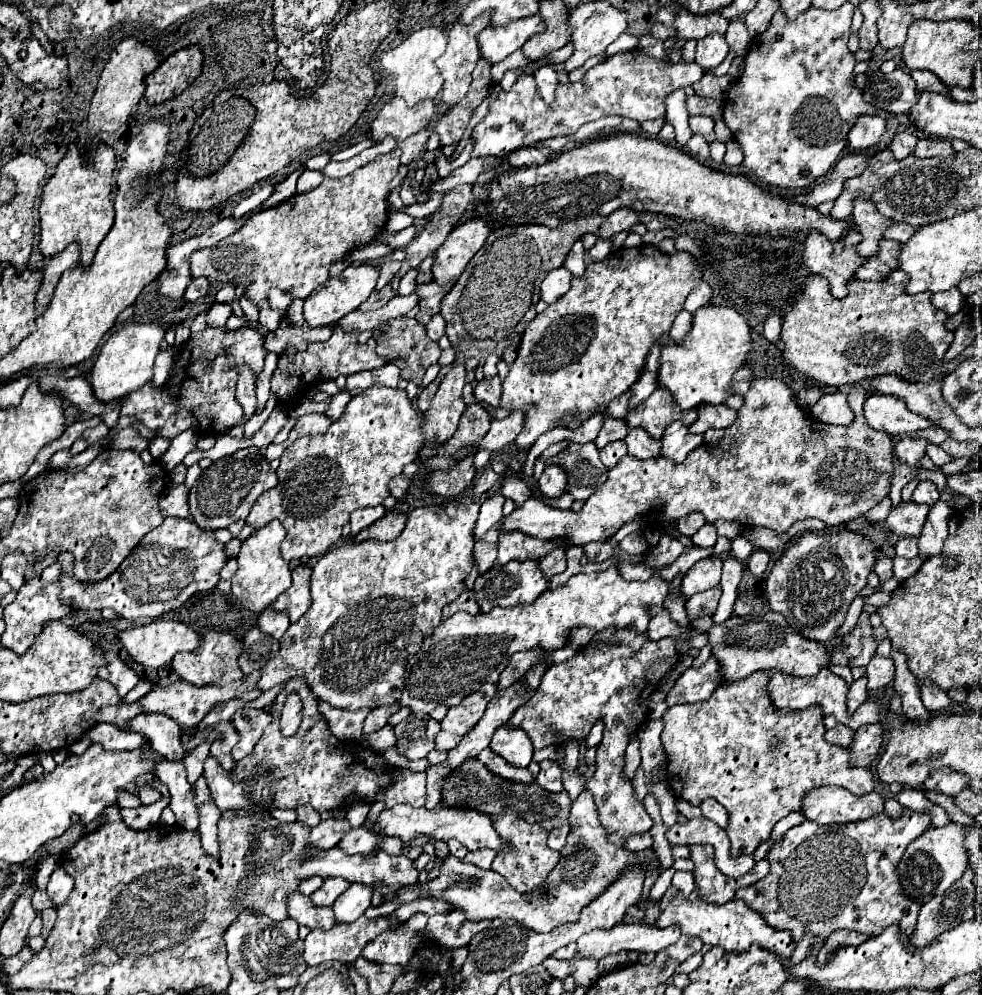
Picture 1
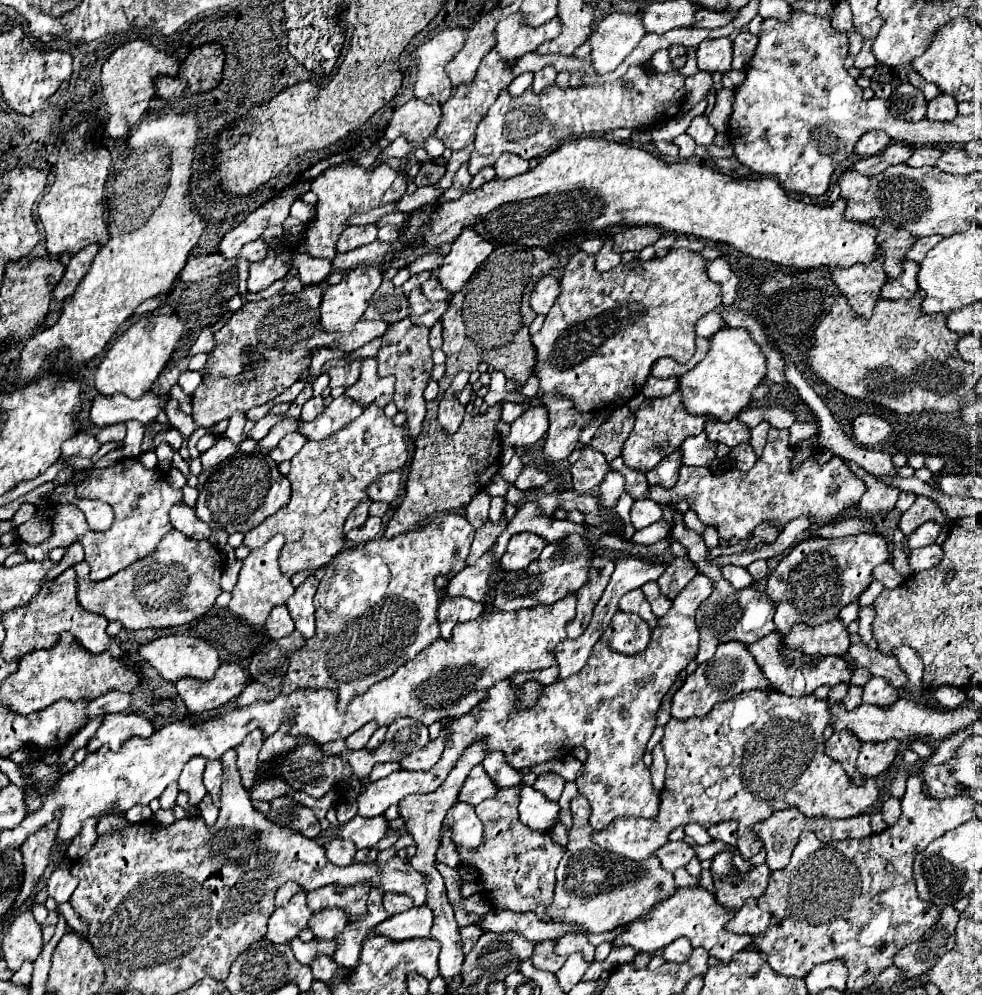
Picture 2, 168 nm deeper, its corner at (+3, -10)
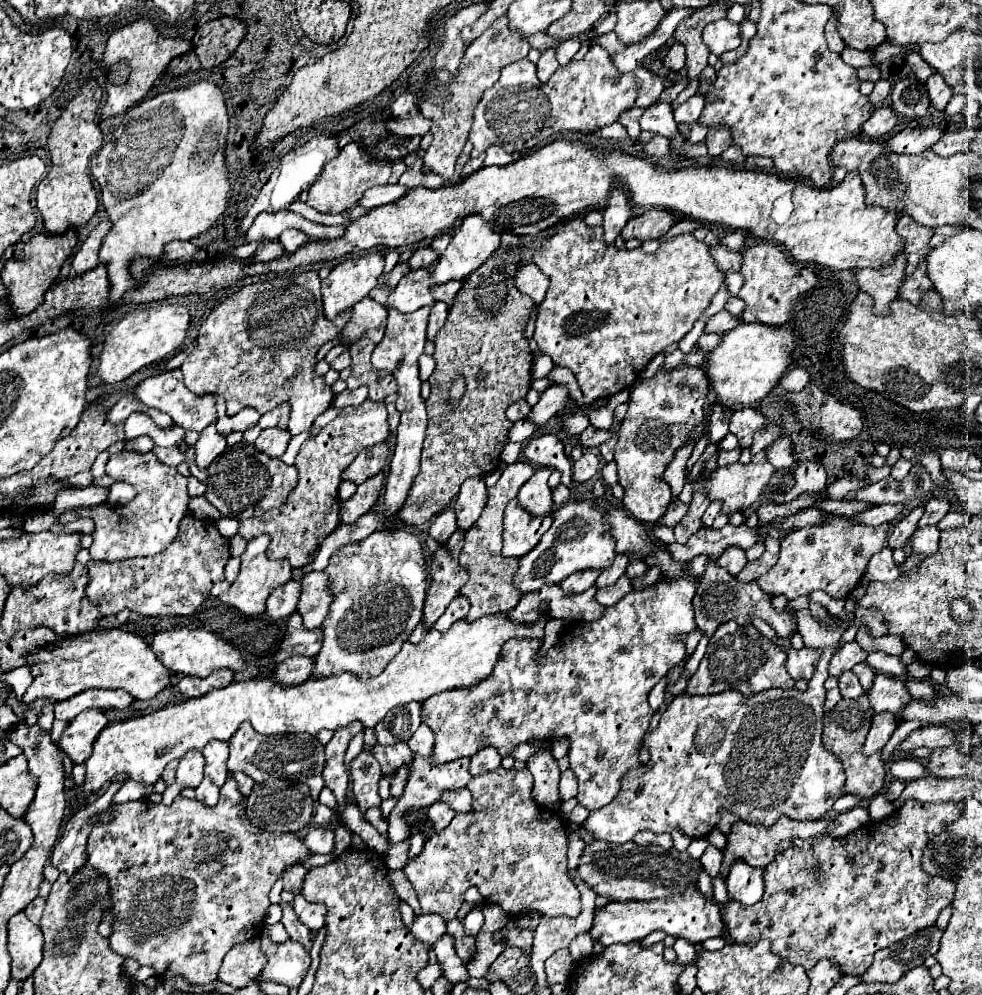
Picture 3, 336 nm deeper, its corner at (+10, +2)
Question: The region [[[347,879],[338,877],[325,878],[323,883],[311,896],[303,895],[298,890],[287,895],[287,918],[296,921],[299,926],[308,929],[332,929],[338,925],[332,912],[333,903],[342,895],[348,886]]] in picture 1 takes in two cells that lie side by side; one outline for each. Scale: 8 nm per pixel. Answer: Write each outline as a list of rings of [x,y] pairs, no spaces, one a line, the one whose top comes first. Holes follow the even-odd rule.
[[[325,878],[319,889],[311,894],[310,901],[318,907],[333,906],[337,897],[342,895],[350,885],[352,884],[347,879]]]
[[[298,890],[287,895],[287,918],[296,921],[299,926],[308,929],[332,929],[338,925],[332,906],[318,907],[310,901],[310,896],[303,895]]]

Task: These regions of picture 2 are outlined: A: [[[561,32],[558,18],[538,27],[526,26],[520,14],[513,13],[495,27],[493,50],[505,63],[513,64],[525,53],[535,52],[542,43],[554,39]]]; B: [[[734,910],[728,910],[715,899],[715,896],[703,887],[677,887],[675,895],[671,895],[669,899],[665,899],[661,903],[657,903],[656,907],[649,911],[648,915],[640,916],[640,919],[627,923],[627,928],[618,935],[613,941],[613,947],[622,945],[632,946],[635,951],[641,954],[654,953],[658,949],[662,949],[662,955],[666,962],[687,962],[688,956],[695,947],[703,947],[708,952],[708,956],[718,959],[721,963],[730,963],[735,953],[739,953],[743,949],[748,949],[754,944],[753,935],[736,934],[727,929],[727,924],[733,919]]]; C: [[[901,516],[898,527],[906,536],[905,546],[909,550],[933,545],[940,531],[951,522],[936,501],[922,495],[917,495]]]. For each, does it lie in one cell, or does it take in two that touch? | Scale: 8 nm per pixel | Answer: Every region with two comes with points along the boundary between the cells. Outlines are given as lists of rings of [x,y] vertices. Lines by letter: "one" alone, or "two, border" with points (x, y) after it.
A: one
B: two, border (693, 947), (685, 937), (680, 935), (662, 949)
C: two, border (943, 527), (935, 520), (928, 520), (922, 522), (906, 536)

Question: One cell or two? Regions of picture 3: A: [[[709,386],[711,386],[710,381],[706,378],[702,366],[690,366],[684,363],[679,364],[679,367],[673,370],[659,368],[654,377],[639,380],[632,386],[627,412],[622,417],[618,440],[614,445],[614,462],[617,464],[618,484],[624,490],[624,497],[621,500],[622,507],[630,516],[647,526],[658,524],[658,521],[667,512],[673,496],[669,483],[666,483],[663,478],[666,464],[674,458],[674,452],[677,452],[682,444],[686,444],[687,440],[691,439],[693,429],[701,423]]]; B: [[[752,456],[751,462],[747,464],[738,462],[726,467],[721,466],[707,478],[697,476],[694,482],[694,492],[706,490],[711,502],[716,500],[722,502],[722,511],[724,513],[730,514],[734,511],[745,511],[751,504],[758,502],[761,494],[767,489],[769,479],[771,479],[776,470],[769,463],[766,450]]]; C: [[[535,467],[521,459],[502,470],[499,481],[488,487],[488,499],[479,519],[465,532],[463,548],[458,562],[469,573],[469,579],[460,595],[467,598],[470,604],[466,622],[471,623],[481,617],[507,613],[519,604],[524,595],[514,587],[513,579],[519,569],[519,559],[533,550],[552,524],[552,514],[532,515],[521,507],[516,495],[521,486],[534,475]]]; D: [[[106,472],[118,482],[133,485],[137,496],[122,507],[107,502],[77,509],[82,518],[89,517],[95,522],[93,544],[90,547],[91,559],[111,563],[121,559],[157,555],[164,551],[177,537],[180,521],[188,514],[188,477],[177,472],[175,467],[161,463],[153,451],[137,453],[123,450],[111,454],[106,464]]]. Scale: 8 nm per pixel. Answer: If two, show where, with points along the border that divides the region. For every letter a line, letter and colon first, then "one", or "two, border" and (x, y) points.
A: one
B: one
C: two, border (515, 498), (505, 506), (503, 512), (501, 553), (506, 557), (516, 557), (518, 559)
D: one

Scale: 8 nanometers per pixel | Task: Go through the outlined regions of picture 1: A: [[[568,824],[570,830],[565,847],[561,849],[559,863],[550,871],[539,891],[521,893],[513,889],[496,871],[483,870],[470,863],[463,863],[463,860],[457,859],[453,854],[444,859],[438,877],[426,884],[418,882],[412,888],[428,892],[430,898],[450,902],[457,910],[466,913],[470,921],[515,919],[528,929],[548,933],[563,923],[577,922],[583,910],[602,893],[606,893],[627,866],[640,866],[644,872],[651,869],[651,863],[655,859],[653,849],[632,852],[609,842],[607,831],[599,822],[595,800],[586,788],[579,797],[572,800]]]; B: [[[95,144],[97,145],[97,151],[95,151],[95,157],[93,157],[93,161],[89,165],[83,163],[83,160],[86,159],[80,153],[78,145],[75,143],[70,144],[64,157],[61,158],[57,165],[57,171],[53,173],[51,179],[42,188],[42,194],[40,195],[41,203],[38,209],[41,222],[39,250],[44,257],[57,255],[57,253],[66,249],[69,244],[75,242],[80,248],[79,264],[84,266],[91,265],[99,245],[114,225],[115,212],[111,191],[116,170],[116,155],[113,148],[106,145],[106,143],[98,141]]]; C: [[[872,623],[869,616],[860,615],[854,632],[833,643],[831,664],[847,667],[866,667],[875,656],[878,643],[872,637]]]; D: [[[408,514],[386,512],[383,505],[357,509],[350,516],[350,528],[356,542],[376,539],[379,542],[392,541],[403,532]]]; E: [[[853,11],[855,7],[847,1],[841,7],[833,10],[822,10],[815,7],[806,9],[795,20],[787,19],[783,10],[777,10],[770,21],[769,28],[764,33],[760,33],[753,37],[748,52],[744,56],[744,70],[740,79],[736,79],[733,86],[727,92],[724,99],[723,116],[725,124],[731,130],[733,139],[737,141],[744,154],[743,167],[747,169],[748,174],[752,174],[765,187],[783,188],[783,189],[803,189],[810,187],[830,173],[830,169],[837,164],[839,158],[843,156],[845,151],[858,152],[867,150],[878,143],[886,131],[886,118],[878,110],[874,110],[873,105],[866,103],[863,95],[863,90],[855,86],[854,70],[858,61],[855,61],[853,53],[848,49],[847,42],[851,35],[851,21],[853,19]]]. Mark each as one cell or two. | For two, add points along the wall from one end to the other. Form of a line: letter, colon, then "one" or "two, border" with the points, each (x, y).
A: one
B: one
C: one
D: two, border (386, 513), (370, 524), (354, 534)
E: two, border (878, 113), (862, 115), (852, 125), (847, 133), (847, 150)

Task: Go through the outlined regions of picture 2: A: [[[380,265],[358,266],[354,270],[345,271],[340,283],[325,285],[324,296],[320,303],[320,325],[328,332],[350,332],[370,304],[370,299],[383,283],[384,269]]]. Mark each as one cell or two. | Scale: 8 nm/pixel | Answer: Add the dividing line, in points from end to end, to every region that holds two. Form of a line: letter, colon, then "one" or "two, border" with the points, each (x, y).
A: one

